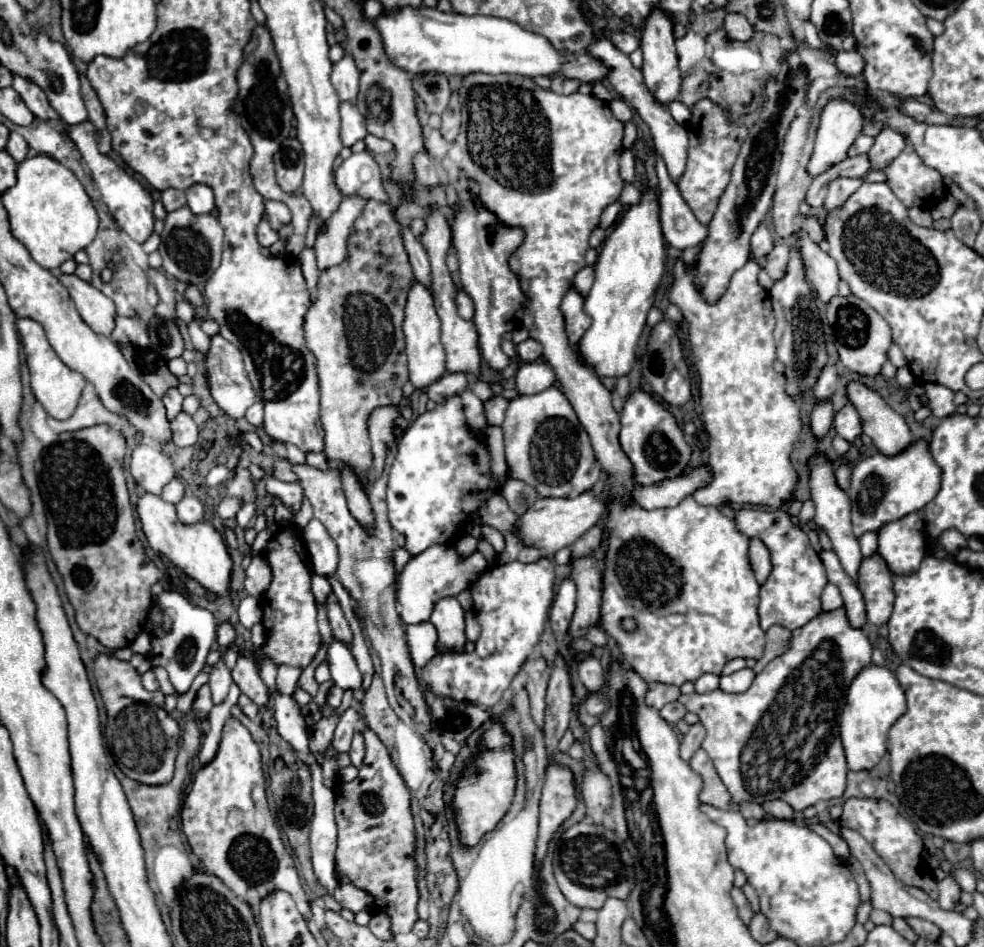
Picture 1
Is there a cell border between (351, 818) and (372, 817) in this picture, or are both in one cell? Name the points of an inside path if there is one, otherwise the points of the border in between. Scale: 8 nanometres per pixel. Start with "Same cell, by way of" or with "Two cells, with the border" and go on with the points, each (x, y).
Same cell, by way of (363, 818)

